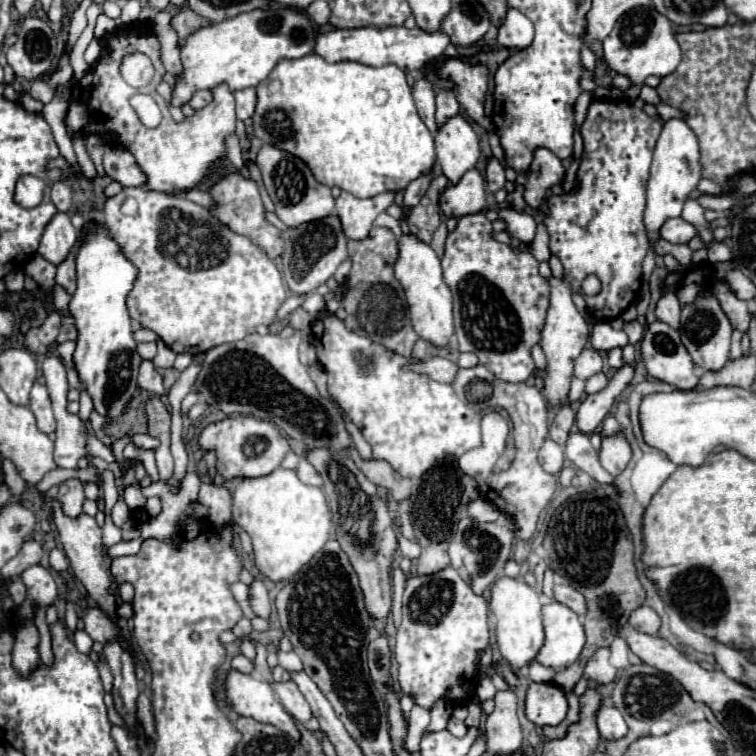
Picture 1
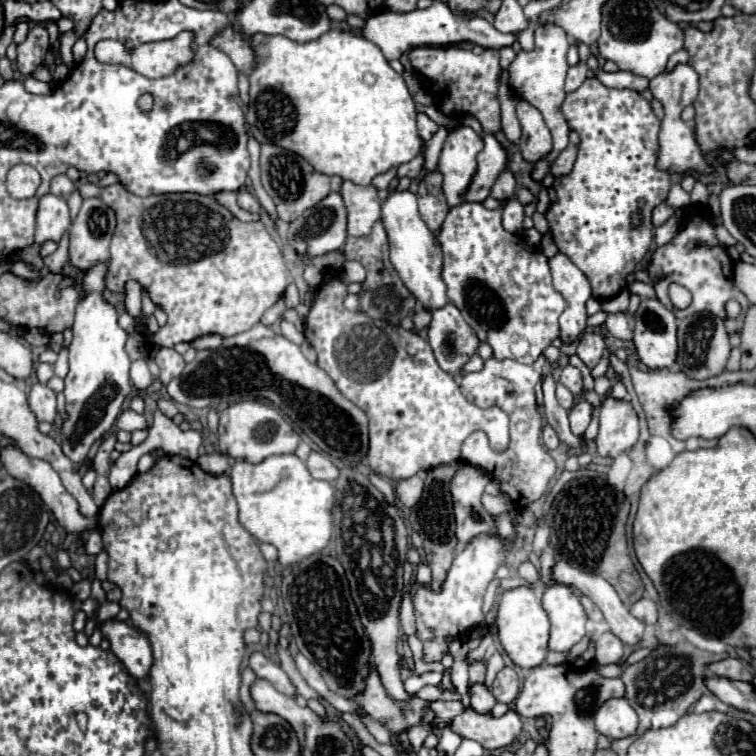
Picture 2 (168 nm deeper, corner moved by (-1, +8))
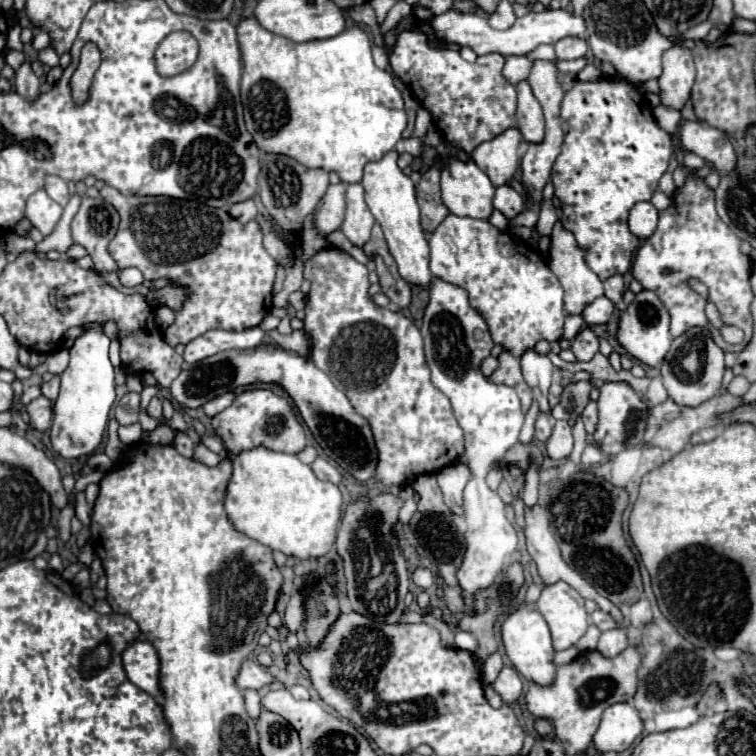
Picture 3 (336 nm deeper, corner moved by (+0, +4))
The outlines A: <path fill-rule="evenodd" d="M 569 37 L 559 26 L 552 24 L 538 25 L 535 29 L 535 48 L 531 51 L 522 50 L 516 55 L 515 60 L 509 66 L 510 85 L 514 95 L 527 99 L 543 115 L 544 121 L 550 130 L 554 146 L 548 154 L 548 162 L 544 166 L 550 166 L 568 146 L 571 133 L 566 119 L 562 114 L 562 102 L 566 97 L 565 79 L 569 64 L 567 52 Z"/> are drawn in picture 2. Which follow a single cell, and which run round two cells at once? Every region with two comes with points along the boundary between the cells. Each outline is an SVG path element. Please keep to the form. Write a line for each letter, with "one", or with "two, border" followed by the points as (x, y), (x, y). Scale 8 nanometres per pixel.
A: one

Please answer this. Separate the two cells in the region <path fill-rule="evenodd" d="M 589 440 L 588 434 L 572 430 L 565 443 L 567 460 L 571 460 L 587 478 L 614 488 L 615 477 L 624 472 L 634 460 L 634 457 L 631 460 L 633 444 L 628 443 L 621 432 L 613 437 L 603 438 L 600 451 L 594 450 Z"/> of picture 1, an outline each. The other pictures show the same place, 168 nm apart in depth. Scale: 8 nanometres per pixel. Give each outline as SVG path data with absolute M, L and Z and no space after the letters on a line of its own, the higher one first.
M572 430L567 443L565 443L567 460L571 460L581 470L581 473L587 475L587 478L590 477L599 484L608 484L614 488L615 477L608 474L601 466L598 451L593 449L589 440L588 434Z
M617 433L613 437L603 438L598 451L601 466L613 477L619 476L624 472L633 459L631 460L631 448L633 444L628 443L623 433Z

